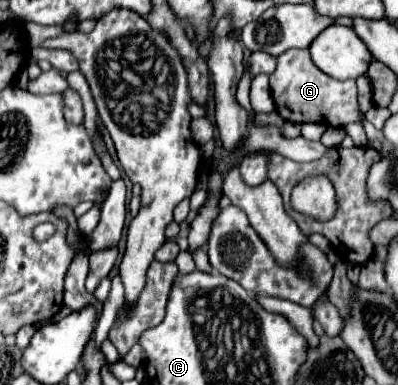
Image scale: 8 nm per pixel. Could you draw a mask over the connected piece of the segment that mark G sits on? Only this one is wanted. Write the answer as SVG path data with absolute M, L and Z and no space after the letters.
M289 49L277 57L277 69L271 73L271 95L275 101L275 111L293 123L329 123L333 127L343 127L357 121L357 87L353 79L337 81L325 75L311 61L307 49Z

